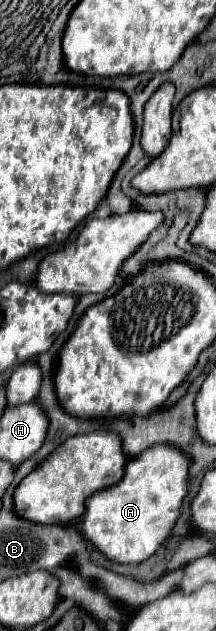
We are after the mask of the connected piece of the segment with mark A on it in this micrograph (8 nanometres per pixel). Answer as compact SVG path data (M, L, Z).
M154 445L130 459L116 485L104 487L86 499L86 511L78 523L80 533L114 563L140 563L154 555L170 535L186 495L190 459L170 445Z

